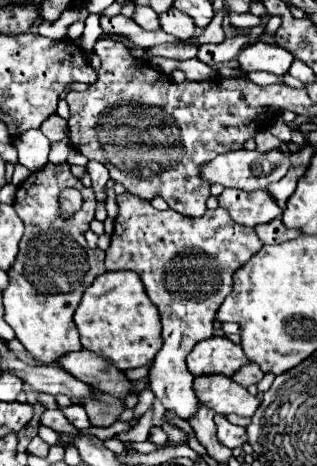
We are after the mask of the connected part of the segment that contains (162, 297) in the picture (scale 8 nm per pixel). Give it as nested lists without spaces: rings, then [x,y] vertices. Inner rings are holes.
[[[131,193],[119,195],[119,207],[105,265],[107,271],[135,271],[149,299],[159,309],[163,347],[151,363],[149,383],[165,409],[173,409],[177,417],[189,419],[197,411],[197,397],[193,393],[195,375],[187,369],[185,357],[199,341],[213,335],[215,313],[233,289],[233,271],[257,253],[263,243],[251,227],[235,223],[221,207],[207,211],[203,217],[183,217],[173,209],[159,211]]]

